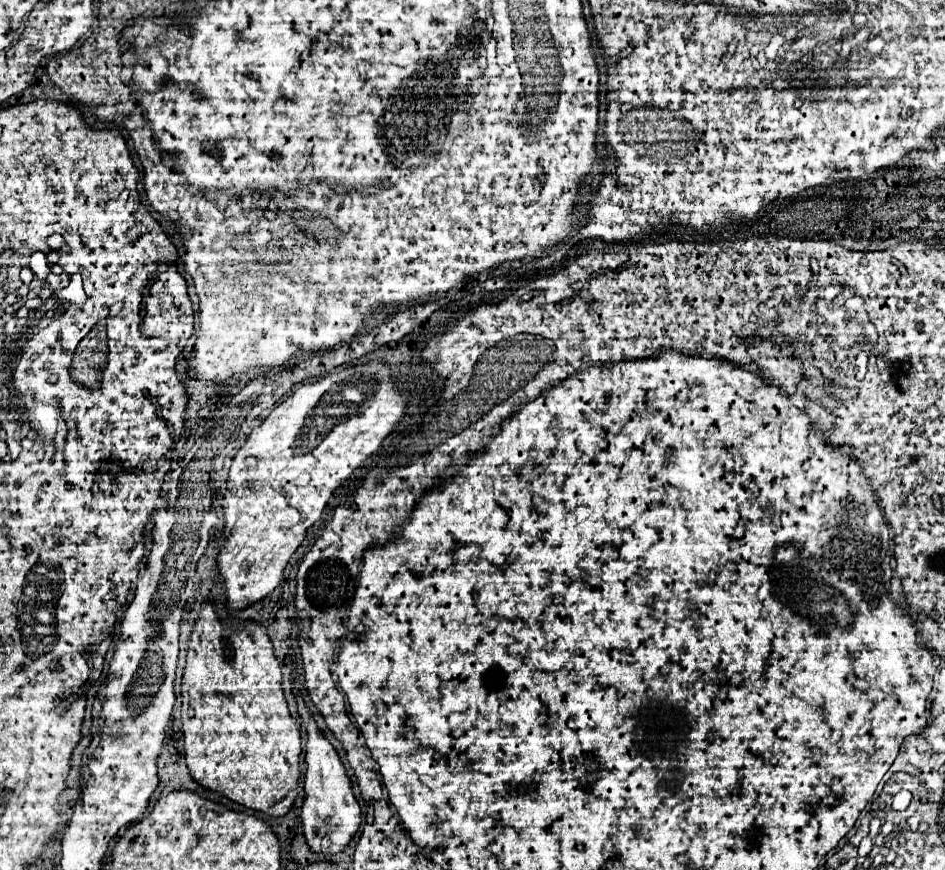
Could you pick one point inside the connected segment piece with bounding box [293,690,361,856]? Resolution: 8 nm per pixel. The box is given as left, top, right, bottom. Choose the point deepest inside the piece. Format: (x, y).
(330, 814)

